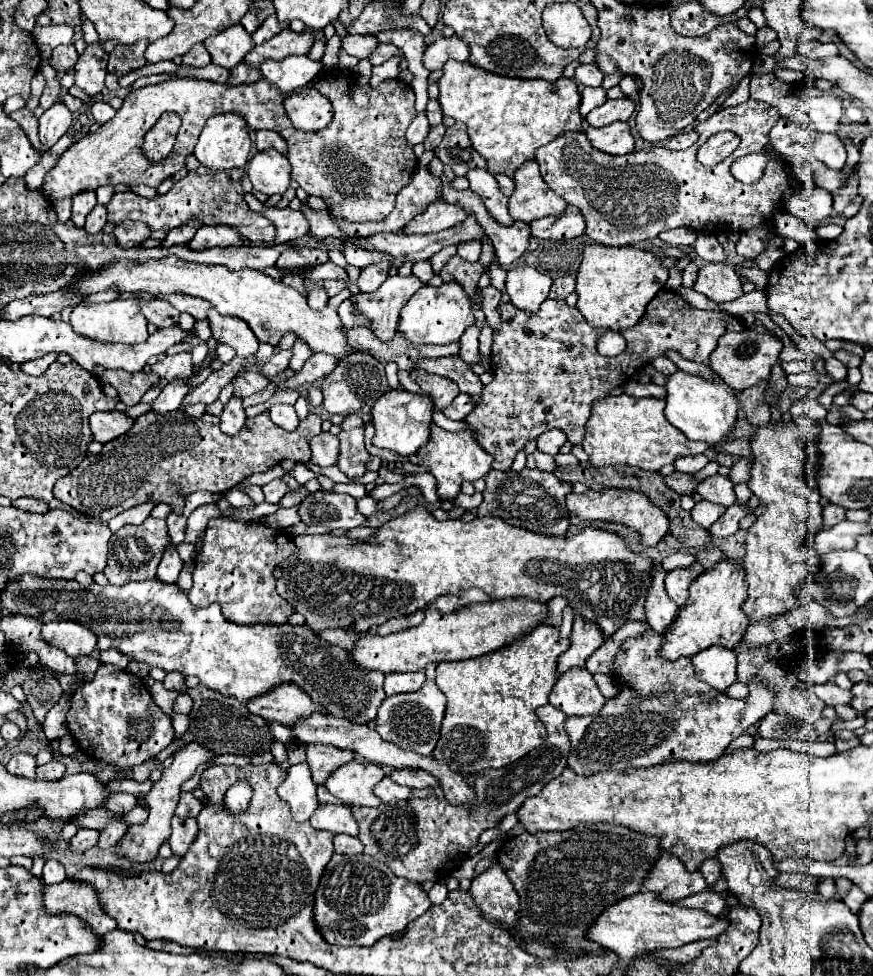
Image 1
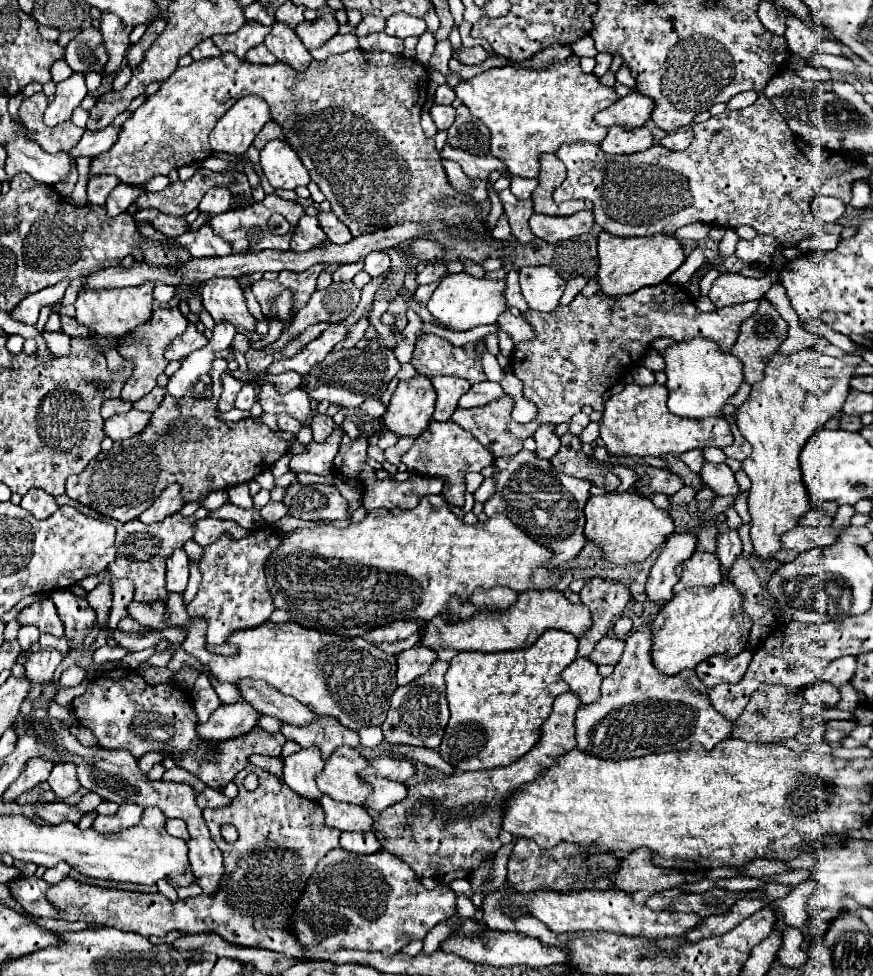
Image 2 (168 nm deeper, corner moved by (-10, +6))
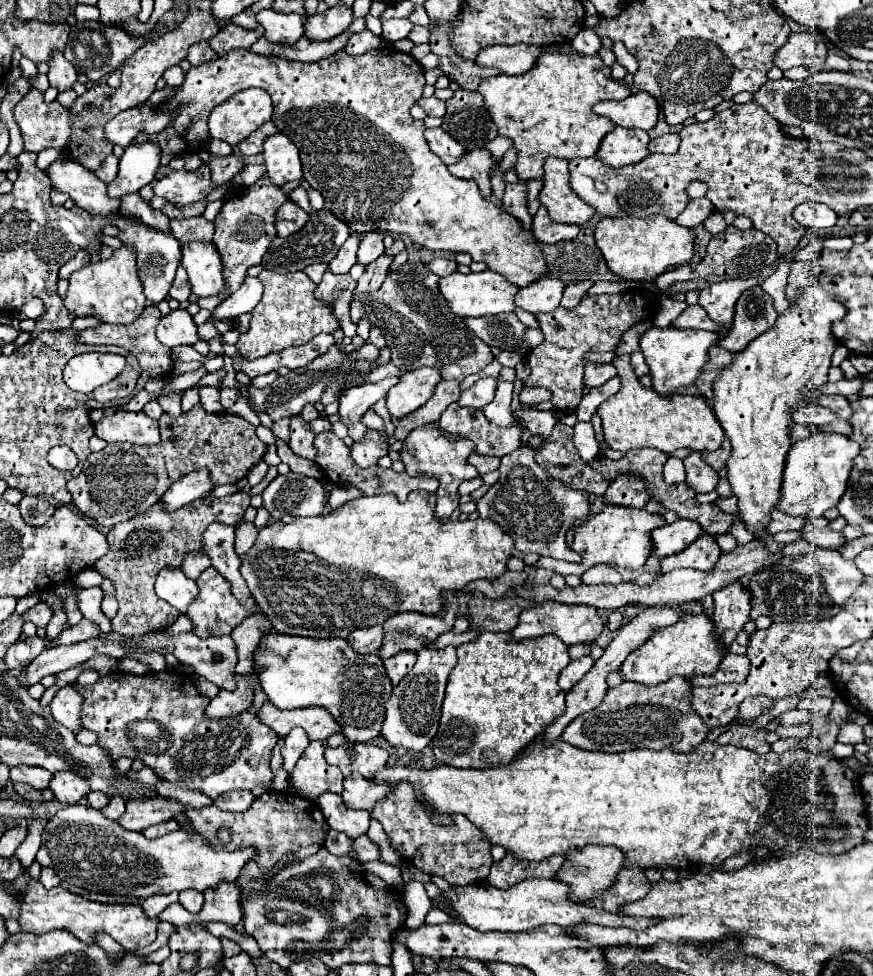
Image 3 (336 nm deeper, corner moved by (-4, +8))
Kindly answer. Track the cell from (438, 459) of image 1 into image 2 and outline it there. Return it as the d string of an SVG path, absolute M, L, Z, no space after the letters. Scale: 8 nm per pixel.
M430 421L428 431L424 431L420 437L416 437L414 445L402 455L402 463L408 467L408 471L440 477L444 481L442 495L454 507L464 505L464 491L466 491L464 477L466 477L466 473L482 471L484 467L490 467L494 463L494 459L496 457L492 455L492 451L488 451L472 433L464 431L454 421L446 421L446 423Z

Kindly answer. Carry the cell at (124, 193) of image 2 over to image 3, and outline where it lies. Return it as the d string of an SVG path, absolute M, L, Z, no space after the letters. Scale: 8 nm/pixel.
M132 143L124 149L124 155L120 159L118 175L108 185L110 195L122 197L126 193L140 191L144 185L148 185L156 169L160 167L160 145L158 143Z

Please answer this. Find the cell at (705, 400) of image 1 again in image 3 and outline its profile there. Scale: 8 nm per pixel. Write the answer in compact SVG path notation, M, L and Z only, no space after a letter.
M676 325L668 327L650 327L642 333L640 351L644 353L646 365L652 377L652 389L660 395L674 395L678 387L692 385L700 375L700 369L708 361L708 349L718 343L718 335L714 331L702 329L680 329Z

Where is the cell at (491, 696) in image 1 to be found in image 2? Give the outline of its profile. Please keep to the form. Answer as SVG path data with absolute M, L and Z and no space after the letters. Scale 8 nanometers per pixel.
M548 629L534 645L518 651L462 651L444 675L450 721L440 743L440 755L458 771L504 767L526 755L542 737L542 723L552 713L554 699L568 691L562 671L576 659L578 639L560 629Z

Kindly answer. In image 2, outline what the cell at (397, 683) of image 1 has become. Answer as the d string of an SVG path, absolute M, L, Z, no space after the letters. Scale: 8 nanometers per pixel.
M412 647L402 651L396 657L396 661L398 661L398 671L396 671L398 685L408 685L430 669L430 665L436 661L436 653L424 647Z

